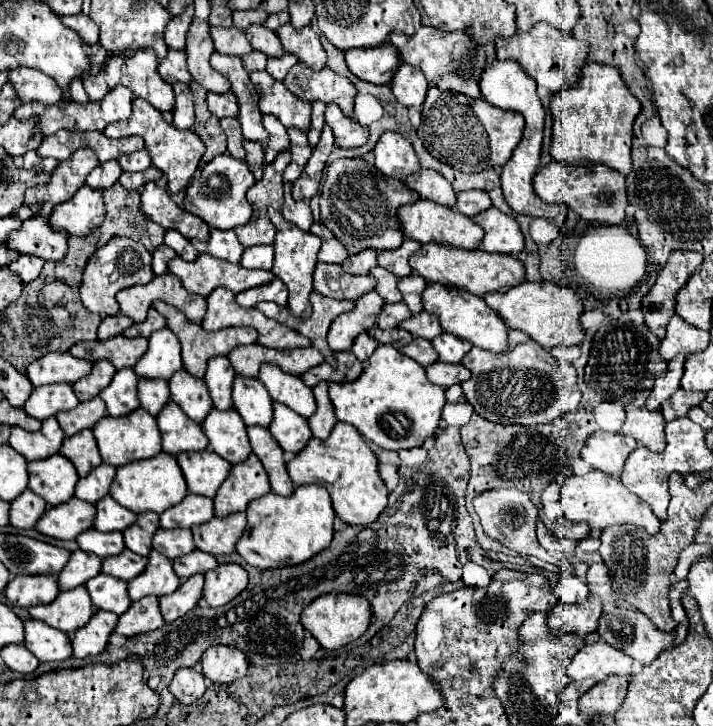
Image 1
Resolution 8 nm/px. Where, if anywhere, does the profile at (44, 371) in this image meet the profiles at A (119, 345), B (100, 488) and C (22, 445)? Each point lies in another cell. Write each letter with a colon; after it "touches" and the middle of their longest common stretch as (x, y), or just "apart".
A: touches (79, 358)
B: apart
C: apart

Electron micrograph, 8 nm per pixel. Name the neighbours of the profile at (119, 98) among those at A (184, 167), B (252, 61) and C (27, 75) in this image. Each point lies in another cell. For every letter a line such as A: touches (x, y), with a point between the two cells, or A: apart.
A: touches (121, 120)
B: apart
C: touches (41, 103)

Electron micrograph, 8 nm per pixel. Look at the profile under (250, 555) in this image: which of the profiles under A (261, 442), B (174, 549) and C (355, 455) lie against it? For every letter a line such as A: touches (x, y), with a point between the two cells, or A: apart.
A: touches (283, 495)
B: apart
C: touches (326, 491)

